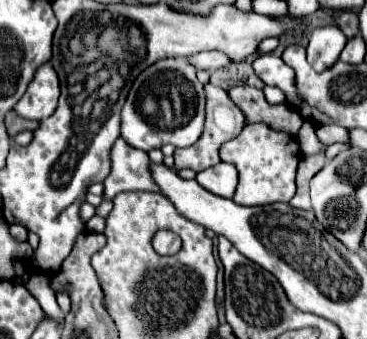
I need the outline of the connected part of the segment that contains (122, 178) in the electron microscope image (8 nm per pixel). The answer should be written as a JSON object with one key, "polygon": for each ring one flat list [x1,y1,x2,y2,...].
{"polygon":[[117,138,111,150,111,174,105,178,103,198,111,200,115,194,125,190,149,190,159,192,149,176,149,156,143,150,129,146]]}

